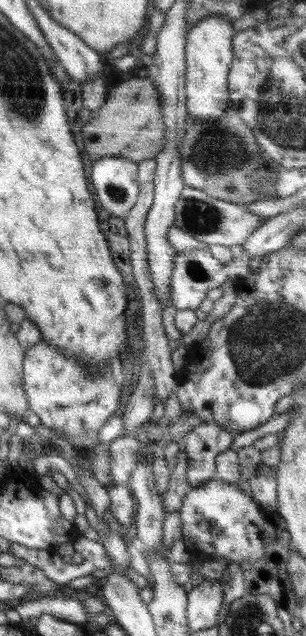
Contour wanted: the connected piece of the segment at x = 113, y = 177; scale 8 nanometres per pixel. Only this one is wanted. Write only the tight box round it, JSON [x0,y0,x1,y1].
[90,157,139,220]

